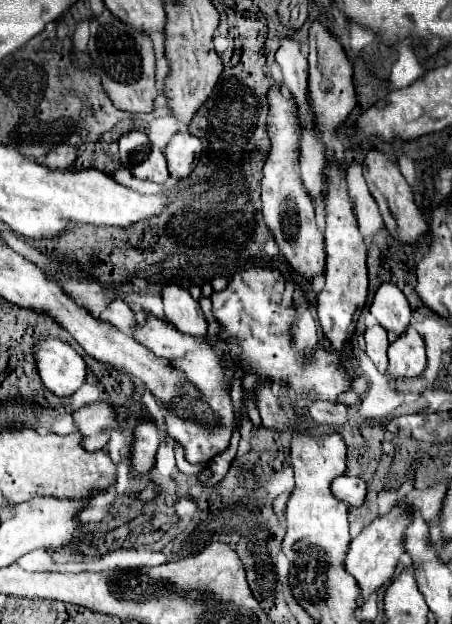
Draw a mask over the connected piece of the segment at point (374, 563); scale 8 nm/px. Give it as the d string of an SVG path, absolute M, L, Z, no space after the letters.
M410 501L398 503L386 515L378 515L350 543L350 549L348 549L348 555L346 555L346 569L358 581L358 585L362 589L362 599L372 595L378 587L382 587L384 583L388 583L394 577L396 565L398 565L400 557L406 553L402 539L404 539L404 531L406 531L406 527L410 523L410 505L408 503Z

